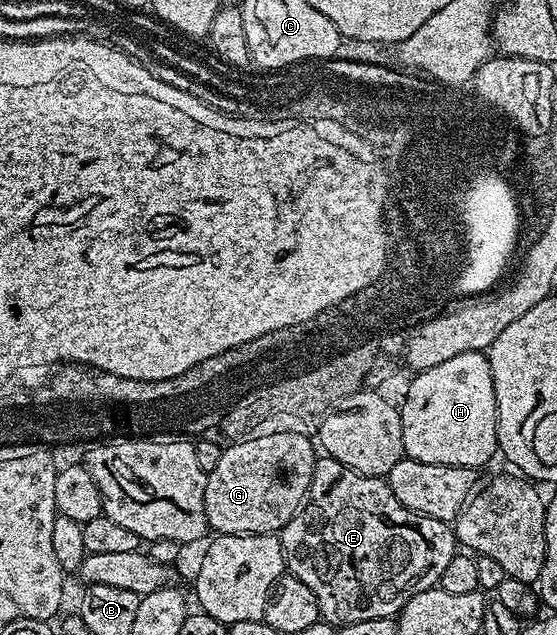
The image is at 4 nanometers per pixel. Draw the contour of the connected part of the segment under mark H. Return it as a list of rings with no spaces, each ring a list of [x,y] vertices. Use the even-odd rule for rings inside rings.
[[[464,352],[460,356],[452,356],[452,360],[444,360],[444,364],[436,364],[436,368],[415,373],[413,377],[406,390],[406,399],[402,398],[400,402],[405,457],[428,464],[479,468],[493,454],[499,453],[496,392],[490,359],[485,353]]]

